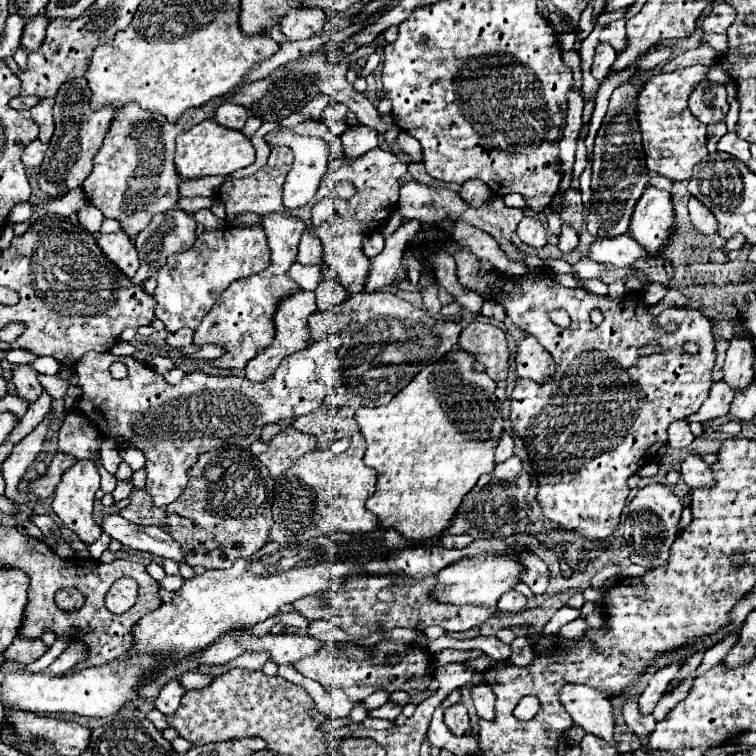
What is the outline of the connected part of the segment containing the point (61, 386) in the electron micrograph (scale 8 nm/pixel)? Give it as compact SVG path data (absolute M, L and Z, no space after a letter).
M39 374L38 380L43 389L46 389L49 395L54 399L63 398L69 386L68 381L59 378L57 375Z

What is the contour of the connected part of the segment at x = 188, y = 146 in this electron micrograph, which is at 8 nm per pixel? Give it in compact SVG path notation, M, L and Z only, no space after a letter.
M205 119L193 125L189 131L177 135L177 151L175 151L175 169L181 181L211 177L211 175L229 175L241 167L249 167L255 161L253 143L235 129L227 129L217 125L213 119Z

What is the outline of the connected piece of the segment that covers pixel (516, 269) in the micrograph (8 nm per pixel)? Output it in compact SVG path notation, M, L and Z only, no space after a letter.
M465 221L455 223L451 239L457 241L459 247L467 247L477 259L489 259L505 277L521 277L529 271L523 263L511 263L505 251L497 245L497 241L489 233L473 225L465 225Z

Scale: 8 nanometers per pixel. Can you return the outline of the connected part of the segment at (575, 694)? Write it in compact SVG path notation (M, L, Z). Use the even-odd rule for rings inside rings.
M565 685L561 689L561 703L585 733L613 741L615 717L609 697L587 685Z

